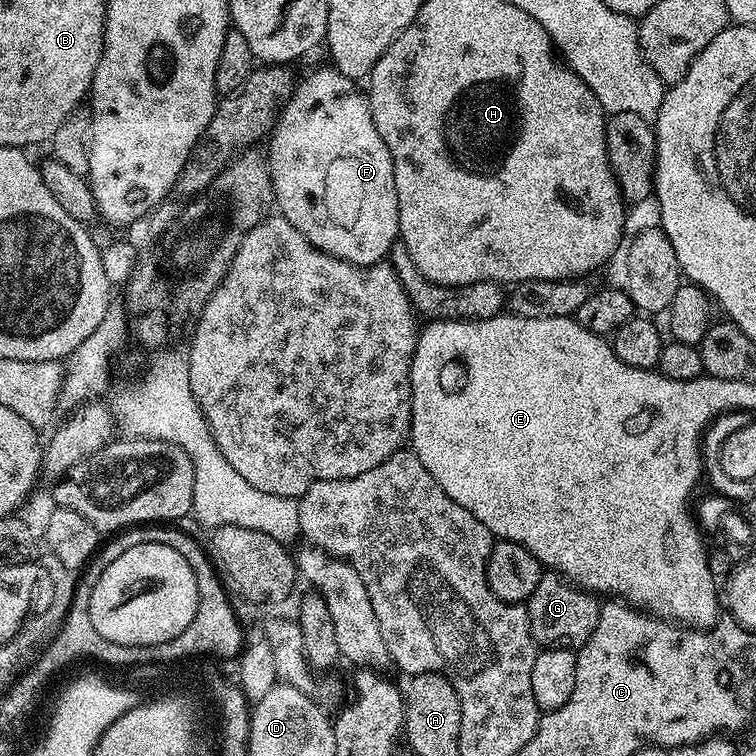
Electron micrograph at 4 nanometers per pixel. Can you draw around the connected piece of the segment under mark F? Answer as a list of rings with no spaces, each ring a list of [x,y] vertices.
[[[325,66],[325,68],[318,69],[317,72],[310,73],[305,80],[303,77],[297,83],[296,91],[288,99],[284,109],[280,111],[280,119],[276,121],[276,126],[272,129],[270,139],[267,141],[269,144],[268,148],[266,147],[266,155],[272,175],[272,195],[279,215],[285,216],[290,222],[290,226],[294,226],[298,230],[298,234],[302,234],[306,238],[306,242],[310,242],[318,250],[322,250],[334,258],[342,258],[346,262],[356,264],[359,268],[368,268],[371,264],[381,263],[391,253],[394,245],[398,243],[400,235],[398,194],[394,190],[394,162],[390,158],[390,150],[386,150],[386,142],[382,142],[382,138],[374,126],[374,118],[368,105],[367,95],[361,89],[359,92],[356,88],[359,88],[357,81],[346,78],[331,66]]]

